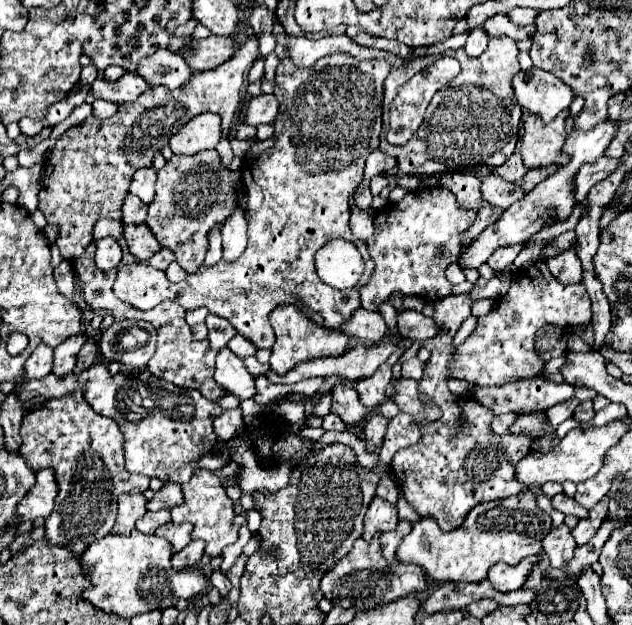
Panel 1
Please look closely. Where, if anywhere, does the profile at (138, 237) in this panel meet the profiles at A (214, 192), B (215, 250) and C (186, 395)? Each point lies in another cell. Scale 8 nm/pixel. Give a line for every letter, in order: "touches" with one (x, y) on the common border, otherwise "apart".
A: touches (153, 234)
B: apart
C: apart

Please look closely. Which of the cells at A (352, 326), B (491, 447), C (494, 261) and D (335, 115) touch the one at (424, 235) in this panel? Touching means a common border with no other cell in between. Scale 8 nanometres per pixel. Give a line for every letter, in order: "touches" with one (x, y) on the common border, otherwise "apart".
A: touches (369, 309)
B: touches (441, 297)
C: apart
D: touches (361, 288)

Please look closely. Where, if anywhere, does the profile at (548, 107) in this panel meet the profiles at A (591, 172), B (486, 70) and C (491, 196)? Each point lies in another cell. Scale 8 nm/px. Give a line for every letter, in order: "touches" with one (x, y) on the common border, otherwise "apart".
A: apart
B: touches (513, 90)
C: apart

